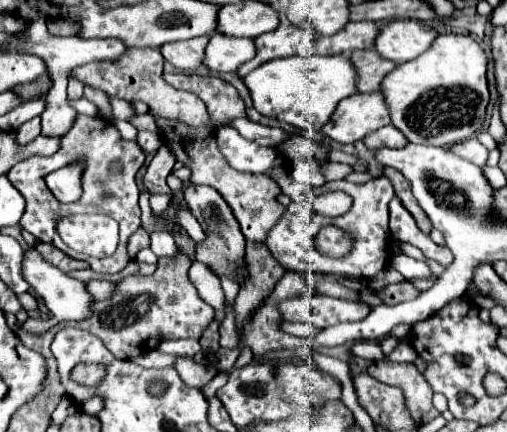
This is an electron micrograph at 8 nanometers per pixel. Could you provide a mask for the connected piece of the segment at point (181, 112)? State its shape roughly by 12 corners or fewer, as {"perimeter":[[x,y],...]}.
{"perimeter":[[128,48],[118,62],[76,66],[68,76],[154,118],[212,126],[196,94],[162,78],[158,48]]}

